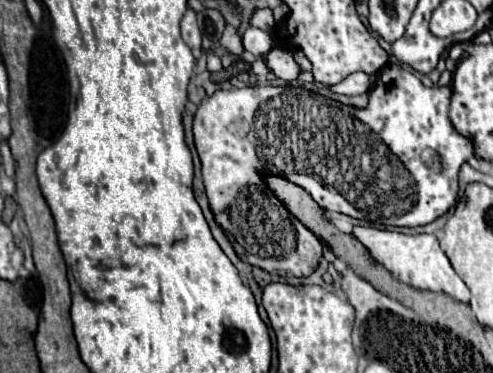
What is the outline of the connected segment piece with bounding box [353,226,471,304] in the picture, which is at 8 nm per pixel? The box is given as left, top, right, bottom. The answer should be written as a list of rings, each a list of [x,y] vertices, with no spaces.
[[[355,226],[353,236],[371,252],[371,256],[383,264],[397,280],[417,288],[417,290],[429,290],[429,292],[443,292],[459,302],[469,302],[471,292],[465,286],[465,282],[457,276],[453,270],[449,258],[439,246],[439,240],[433,234],[417,234],[417,236],[405,236],[401,232],[387,232],[377,230],[371,226]]]

